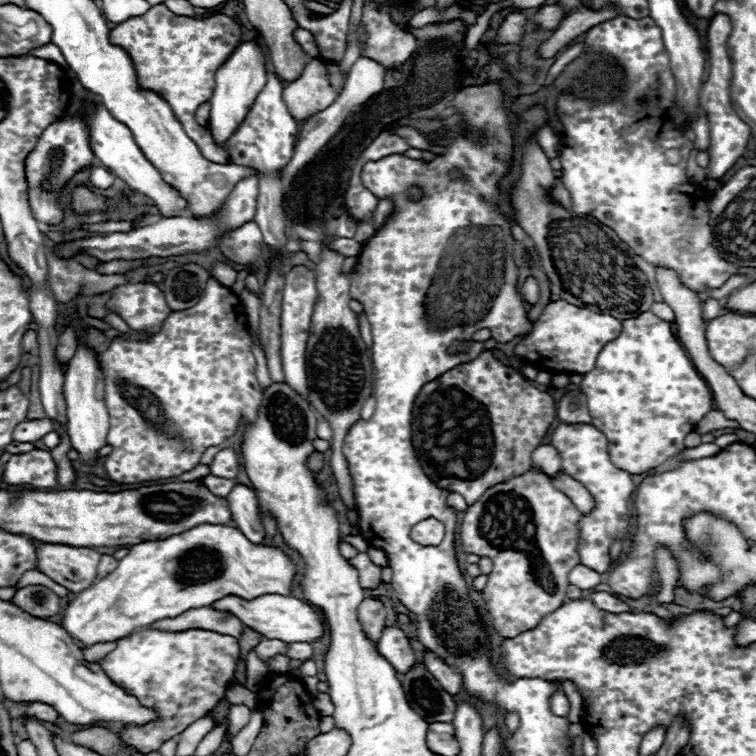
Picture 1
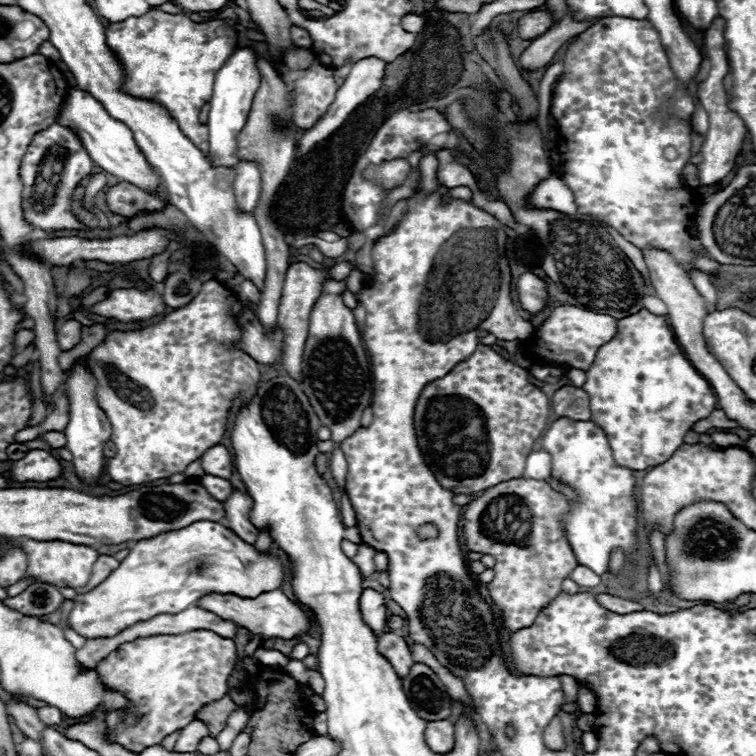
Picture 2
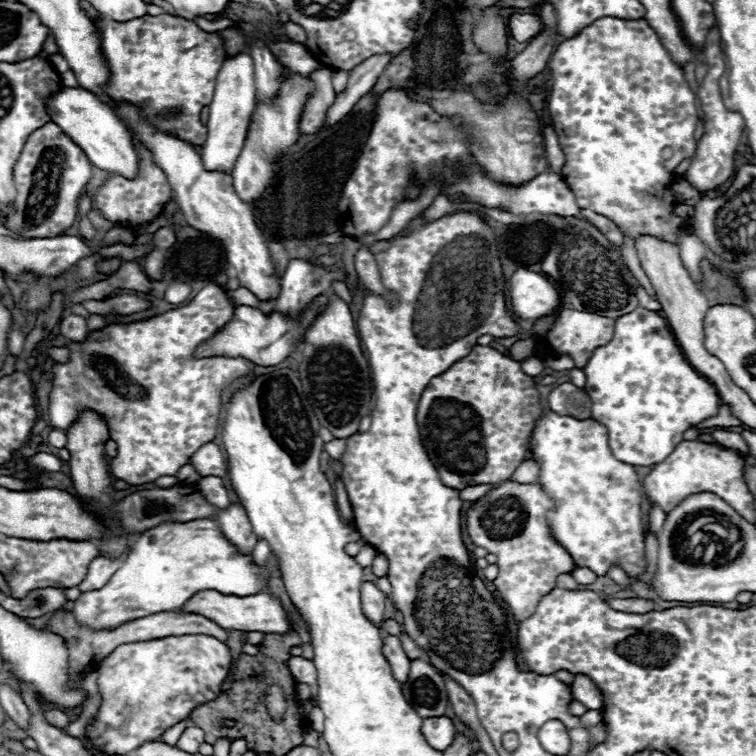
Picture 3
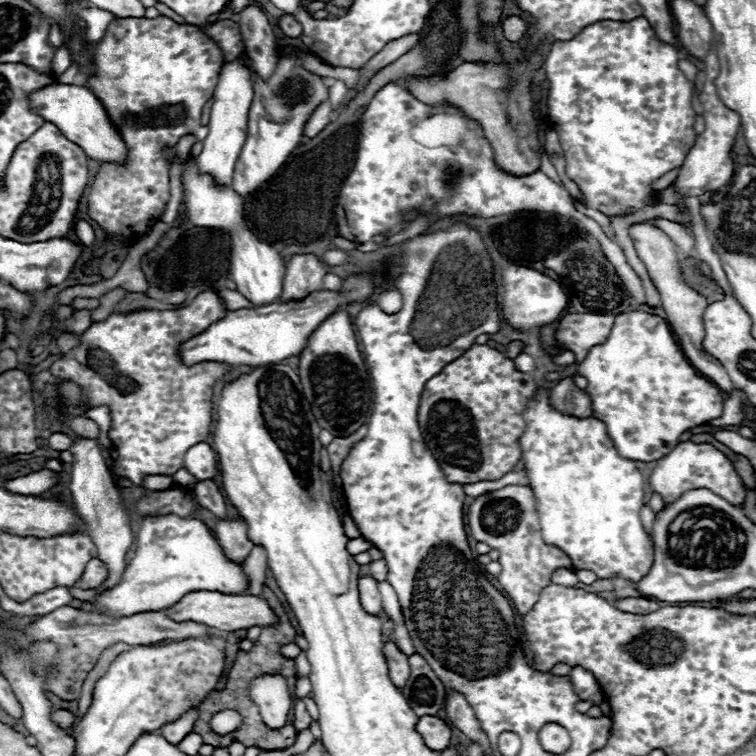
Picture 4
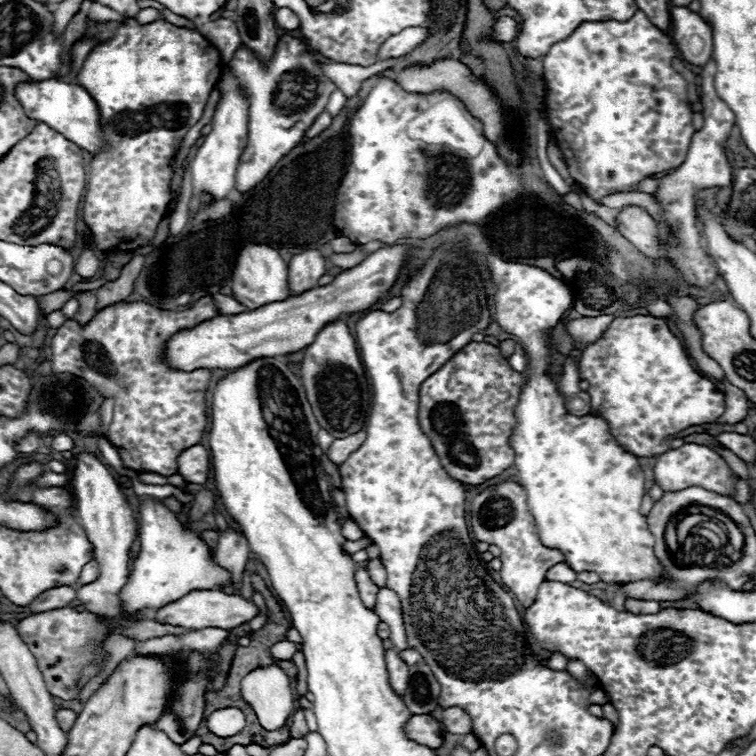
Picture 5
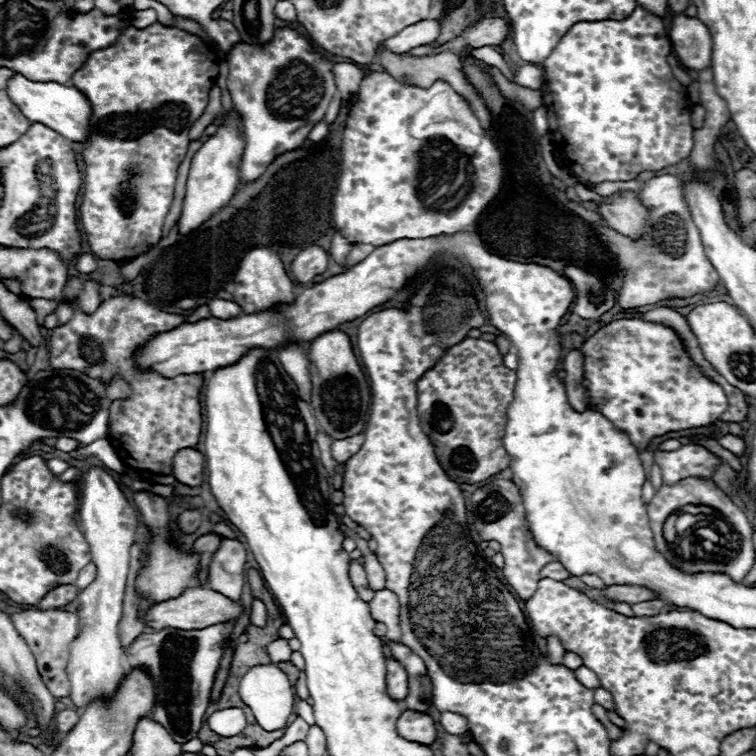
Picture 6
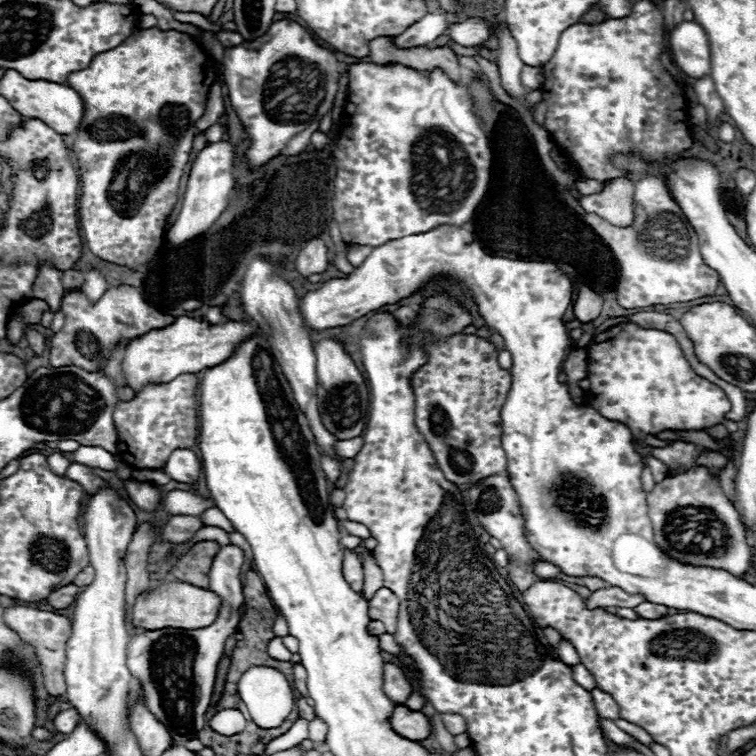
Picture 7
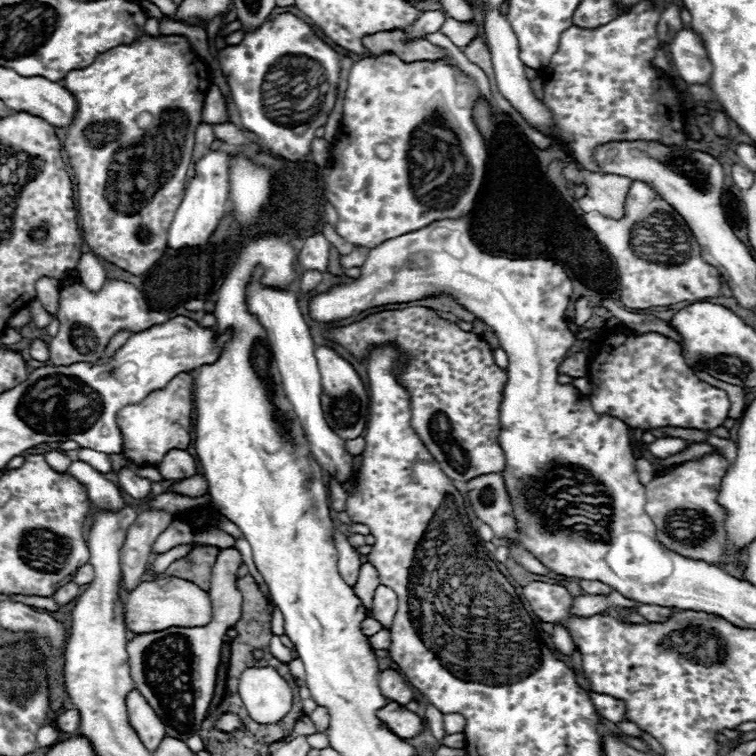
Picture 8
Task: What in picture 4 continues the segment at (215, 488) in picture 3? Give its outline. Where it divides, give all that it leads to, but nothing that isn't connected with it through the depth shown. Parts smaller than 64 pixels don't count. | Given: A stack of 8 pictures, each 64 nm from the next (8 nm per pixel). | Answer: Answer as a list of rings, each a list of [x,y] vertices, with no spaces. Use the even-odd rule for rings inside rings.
[[[202,480],[194,486],[194,494],[202,508],[214,512],[218,518],[226,516],[226,498],[214,480]]]

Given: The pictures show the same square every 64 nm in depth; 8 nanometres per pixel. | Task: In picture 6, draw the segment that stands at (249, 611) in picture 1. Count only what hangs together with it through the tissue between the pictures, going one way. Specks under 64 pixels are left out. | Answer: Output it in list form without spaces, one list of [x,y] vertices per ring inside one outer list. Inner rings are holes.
[[[188,588],[184,590],[182,596],[166,600],[166,602],[158,602],[154,604],[144,620],[146,626],[160,630],[160,628],[180,628],[180,630],[202,630],[220,622],[236,622],[244,612],[244,606],[240,602],[234,602],[230,598],[226,598],[220,592],[214,592],[210,588]]]

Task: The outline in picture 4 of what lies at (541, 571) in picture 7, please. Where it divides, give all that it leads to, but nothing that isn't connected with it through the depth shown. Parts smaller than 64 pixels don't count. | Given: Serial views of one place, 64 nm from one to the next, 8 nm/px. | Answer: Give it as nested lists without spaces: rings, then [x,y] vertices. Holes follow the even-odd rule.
[[[560,568],[558,572],[554,572],[552,582],[554,582],[554,584],[562,584],[562,586],[576,586],[578,578],[576,578],[576,572],[574,572],[574,570]]]

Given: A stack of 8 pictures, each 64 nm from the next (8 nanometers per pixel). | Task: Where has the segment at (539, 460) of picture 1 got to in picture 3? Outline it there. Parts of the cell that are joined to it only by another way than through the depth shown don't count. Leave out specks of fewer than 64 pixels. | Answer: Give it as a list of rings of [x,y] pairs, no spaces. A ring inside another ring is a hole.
[[[526,460],[516,472],[514,472],[514,476],[510,478],[510,480],[514,480],[514,482],[520,482],[520,484],[530,484],[530,482],[536,482],[538,480],[538,474],[540,474],[540,466],[538,466],[538,462],[536,460]]]

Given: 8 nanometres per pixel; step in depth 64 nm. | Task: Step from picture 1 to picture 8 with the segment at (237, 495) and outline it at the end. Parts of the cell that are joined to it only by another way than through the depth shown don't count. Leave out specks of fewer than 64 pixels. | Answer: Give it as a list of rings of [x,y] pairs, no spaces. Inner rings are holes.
[[[222,548],[214,566],[210,580],[210,598],[212,598],[212,622],[198,628],[166,628],[148,634],[136,634],[128,644],[126,652],[130,658],[130,676],[152,706],[156,716],[166,724],[166,734],[170,738],[188,740],[194,736],[210,708],[214,688],[216,688],[216,670],[220,666],[220,650],[226,638],[226,632],[240,620],[242,594],[236,586],[236,572],[242,564],[242,554],[236,548]]]

